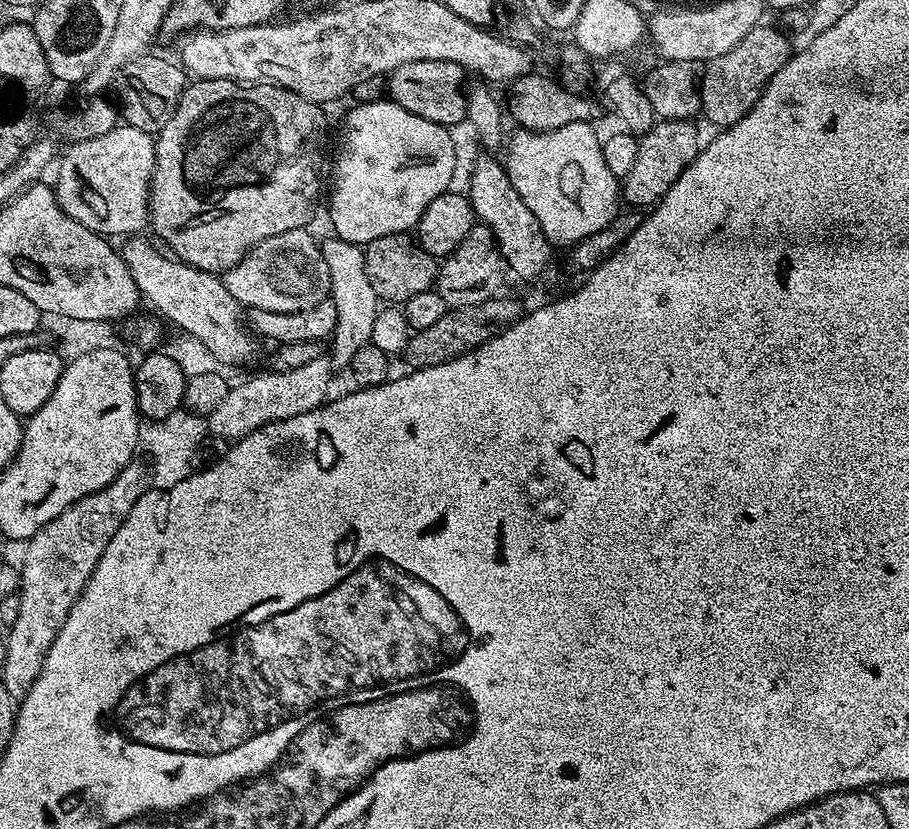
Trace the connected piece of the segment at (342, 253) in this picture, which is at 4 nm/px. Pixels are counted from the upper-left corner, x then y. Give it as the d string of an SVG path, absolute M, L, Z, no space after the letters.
M339 238L323 241L321 252L330 274L331 290L329 297L337 311L335 330L330 337L330 359L333 369L351 369L354 355L372 339L374 319L380 309L380 301L365 274L363 249Z

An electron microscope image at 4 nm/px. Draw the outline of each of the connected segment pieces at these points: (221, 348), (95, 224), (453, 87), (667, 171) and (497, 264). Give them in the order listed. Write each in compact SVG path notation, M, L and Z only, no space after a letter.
M132 238L122 248L122 255L141 297L161 312L165 321L193 336L220 364L244 364L252 356L253 333L246 323L245 309L226 290L223 279L215 272L203 272L184 264L167 251L155 248L151 239Z
M121 123L110 134L75 142L69 148L72 149L58 160L60 169L54 183L58 206L99 236L128 238L139 233L136 231L150 220L152 175L156 165L153 133Z
M406 62L406 66L398 66L387 77L386 96L393 100L402 110L410 110L410 114L418 114L418 118L426 118L435 124L453 126L467 117L466 73L462 66L454 62Z
M660 120L639 137L637 161L622 182L622 196L636 208L646 208L663 199L663 196L693 161L702 147L702 139L692 120Z
M482 223L472 226L471 232L458 248L445 257L437 267L435 290L440 293L449 309L462 308L486 301L499 293L506 277L506 265L492 239L492 231Z

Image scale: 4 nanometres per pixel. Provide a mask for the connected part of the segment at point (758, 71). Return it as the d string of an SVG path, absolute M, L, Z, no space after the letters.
M757 26L734 46L734 50L726 50L718 58L707 61L703 65L700 77L700 112L717 129L729 128L738 122L758 102L765 86L786 66L793 54L794 45L787 40L785 33L779 27L764 28Z

